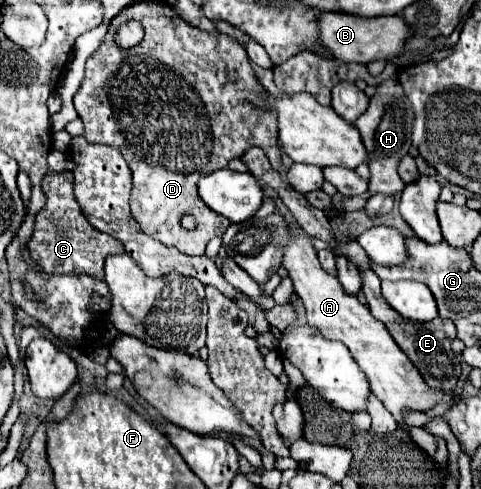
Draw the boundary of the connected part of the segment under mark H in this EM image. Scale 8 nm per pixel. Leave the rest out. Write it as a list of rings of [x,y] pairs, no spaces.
[[[387,79],[381,85],[377,85],[377,91],[369,101],[367,111],[355,121],[355,127],[359,129],[363,145],[369,155],[367,167],[371,171],[371,179],[369,179],[371,193],[397,195],[403,191],[405,183],[401,181],[401,177],[397,173],[397,165],[411,147],[411,121],[413,121],[413,113],[411,113],[409,101],[407,101],[399,81]]]

